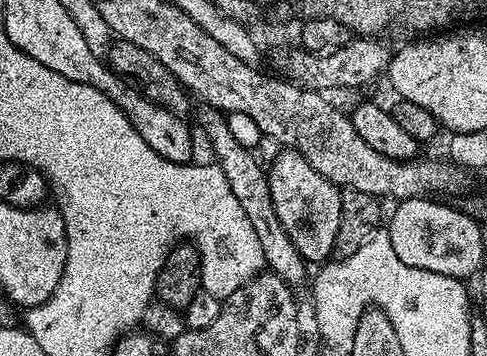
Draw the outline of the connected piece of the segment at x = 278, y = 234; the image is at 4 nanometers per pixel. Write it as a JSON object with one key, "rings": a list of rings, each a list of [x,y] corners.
{"rings":[[[198,106],[197,123],[203,134],[209,138],[209,147],[213,150],[212,158],[216,166],[223,169],[223,177],[227,177],[227,185],[231,185],[231,193],[239,201],[243,213],[247,213],[247,221],[251,221],[251,229],[255,229],[255,237],[259,237],[259,246],[263,248],[266,268],[277,275],[284,283],[298,285],[305,277],[307,262],[298,249],[292,244],[291,237],[283,229],[278,214],[275,213],[274,201],[271,199],[271,188],[268,185],[269,172],[256,159],[254,152],[239,145],[228,129],[226,112],[217,111],[213,107]]]}

